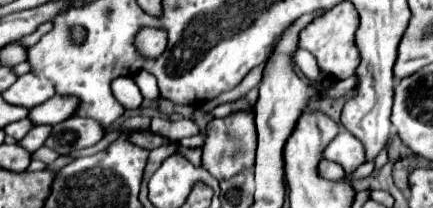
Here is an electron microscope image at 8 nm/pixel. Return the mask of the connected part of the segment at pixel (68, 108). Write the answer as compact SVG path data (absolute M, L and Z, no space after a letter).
M56 95L48 99L46 103L30 109L30 121L34 125L56 125L60 121L66 121L76 113L80 105L80 99L74 95Z

